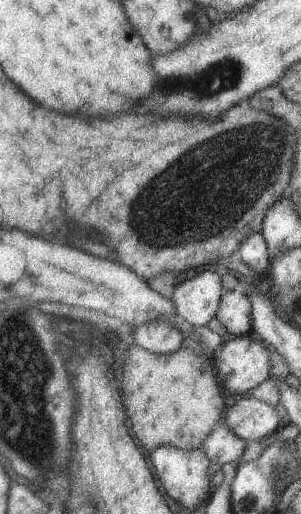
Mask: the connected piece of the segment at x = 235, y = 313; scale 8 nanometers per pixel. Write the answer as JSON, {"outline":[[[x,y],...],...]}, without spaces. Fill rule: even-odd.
{"outline":[[[237,288],[222,294],[215,317],[230,336],[246,334],[252,328],[250,300],[246,292]]]}

